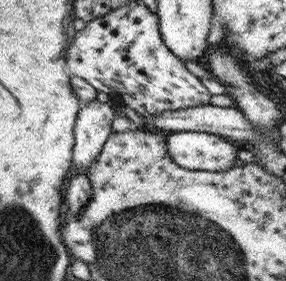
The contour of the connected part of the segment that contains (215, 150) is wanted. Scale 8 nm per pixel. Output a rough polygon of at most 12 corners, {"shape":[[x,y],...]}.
{"shape":[[197,131],[165,133],[173,163],[225,172],[237,144]]}

